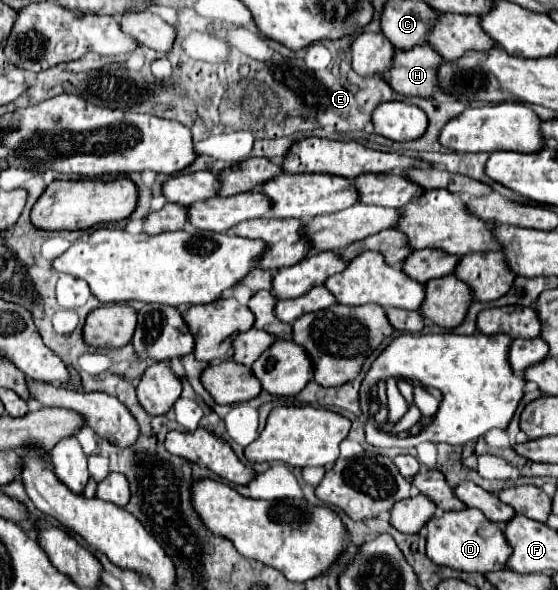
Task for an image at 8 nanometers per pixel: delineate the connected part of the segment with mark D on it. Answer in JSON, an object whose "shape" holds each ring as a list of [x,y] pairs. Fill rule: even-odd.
{"shape":[[[464,508],[460,512],[442,512],[426,524],[426,554],[438,566],[450,566],[464,572],[492,572],[506,568],[510,544],[502,534],[502,526],[490,522],[480,510]]]}

